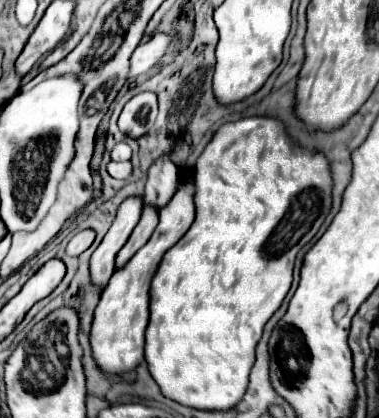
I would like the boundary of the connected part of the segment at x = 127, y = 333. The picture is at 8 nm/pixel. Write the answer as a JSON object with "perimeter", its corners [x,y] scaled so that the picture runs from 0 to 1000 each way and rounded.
{"perimeter":[[[478,409],[467,457],[451,471],[451,481],[420,500],[420,538],[398,572],[325,634],[319,644],[303,644],[293,658],[282,687],[266,701],[266,720],[251,739],[251,763],[240,782],[240,825],[245,849],[261,878],[282,892],[325,892],[351,878],[361,878],[377,864],[377,835],[383,835],[383,787],[393,773],[393,682],[398,667],[430,620],[430,610],[488,562],[488,553],[504,543],[515,524],[515,438],[509,438],[509,409]]]}

